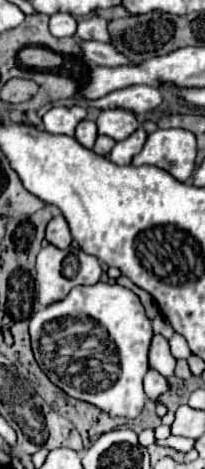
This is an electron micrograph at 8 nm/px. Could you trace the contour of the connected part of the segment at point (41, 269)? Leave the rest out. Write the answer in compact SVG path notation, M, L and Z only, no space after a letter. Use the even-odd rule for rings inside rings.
M47 245L37 255L37 293L39 293L39 301L43 305L51 305L51 303L63 299L77 285L93 285L93 283L99 282L100 278L99 261L93 255L83 253L81 249L75 249L75 247L57 249L53 245Z

